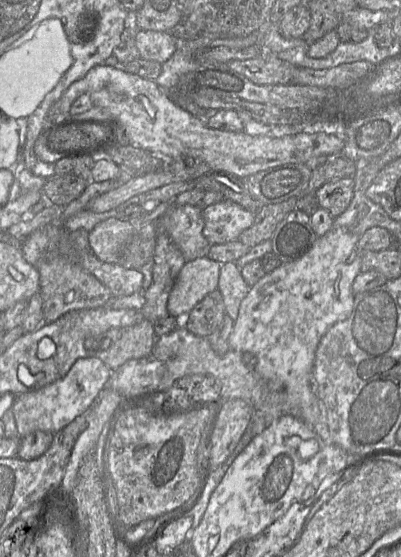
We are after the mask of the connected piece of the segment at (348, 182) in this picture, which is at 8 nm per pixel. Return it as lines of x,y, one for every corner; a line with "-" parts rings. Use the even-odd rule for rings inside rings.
352,177
336,179
325,183
315,193
320,207
336,218
351,203
354,195
354,180

